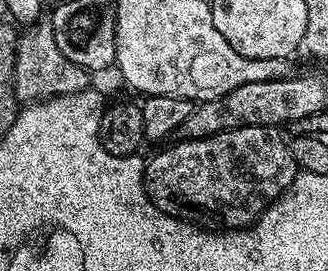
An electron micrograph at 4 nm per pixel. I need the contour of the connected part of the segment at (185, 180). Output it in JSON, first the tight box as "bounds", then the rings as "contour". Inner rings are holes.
{"bounds":[143,127,299,229],"contour":[[[240,127],[202,139],[183,139],[174,144],[174,147],[163,148],[143,167],[145,192],[149,194],[149,202],[163,213],[201,225],[216,225],[221,229],[249,226],[288,189],[299,170],[287,149],[284,134],[275,127]]]}

